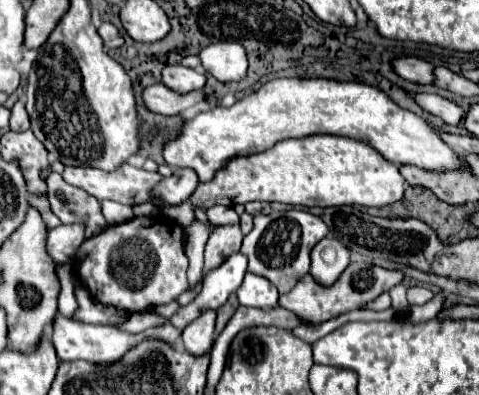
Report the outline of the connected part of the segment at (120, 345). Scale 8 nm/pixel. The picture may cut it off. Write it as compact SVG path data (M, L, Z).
M61 314L55 316L53 320L53 334L51 334L51 340L53 340L53 346L57 350L57 356L61 360L89 360L89 362L95 362L95 364L109 364L109 362L117 362L131 346L139 344L143 338L163 338L165 342L171 342L171 344L177 344L177 338L181 336L181 332L171 326L171 324L165 324L161 328L151 328L143 334L129 334L129 332L121 332L113 326L97 326L97 324L85 324L85 322L79 322L79 320L73 320L73 318L65 318Z

